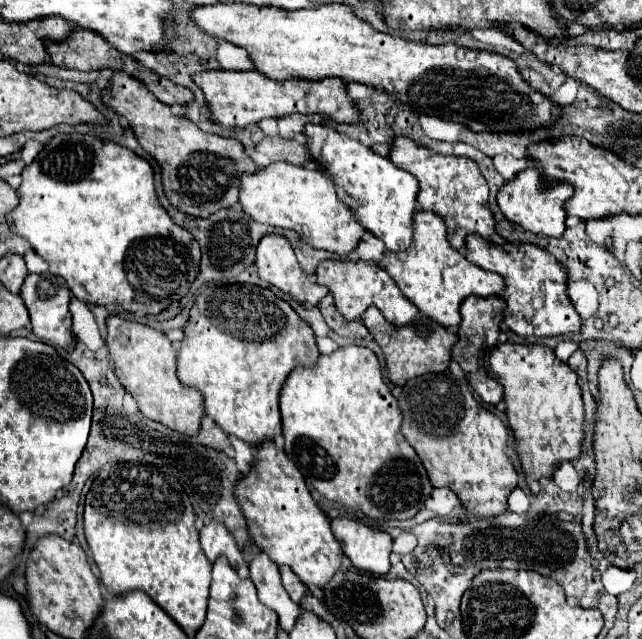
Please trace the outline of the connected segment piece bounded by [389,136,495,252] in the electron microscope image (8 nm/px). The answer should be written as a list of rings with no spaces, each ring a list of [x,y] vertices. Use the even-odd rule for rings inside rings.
[[[395,136],[391,142],[389,160],[395,166],[411,172],[419,180],[417,206],[421,210],[431,210],[443,218],[447,226],[447,240],[457,252],[465,250],[467,234],[479,234],[483,238],[489,238],[491,234],[495,234],[495,220],[487,202],[489,188],[479,166],[471,158],[435,154],[429,148],[423,148],[409,138]]]

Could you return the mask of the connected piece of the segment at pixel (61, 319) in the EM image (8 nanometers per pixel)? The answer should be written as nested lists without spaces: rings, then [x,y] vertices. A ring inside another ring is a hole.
[[[29,274],[27,280],[23,282],[19,296],[27,306],[33,334],[49,342],[51,346],[61,346],[65,350],[71,350],[75,344],[75,338],[71,332],[71,314],[69,314],[71,292],[67,284],[63,284],[63,280],[59,280],[59,276],[53,276],[53,274]]]

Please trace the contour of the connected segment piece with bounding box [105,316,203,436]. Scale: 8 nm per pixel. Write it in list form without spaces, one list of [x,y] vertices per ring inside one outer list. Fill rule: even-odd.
[[[119,316],[107,318],[107,350],[113,358],[115,376],[121,386],[137,400],[139,410],[163,426],[195,436],[203,418],[203,398],[197,390],[183,386],[175,374],[177,350],[167,340],[167,336],[149,326],[123,320]]]

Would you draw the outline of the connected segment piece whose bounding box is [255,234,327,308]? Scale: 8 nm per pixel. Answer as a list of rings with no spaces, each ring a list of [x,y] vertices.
[[[267,234],[263,236],[263,240],[259,242],[259,248],[257,248],[257,258],[255,258],[255,266],[257,266],[257,274],[261,280],[273,284],[275,288],[279,288],[283,294],[289,294],[295,302],[299,302],[301,306],[305,308],[313,308],[317,306],[317,302],[327,296],[327,288],[315,284],[311,278],[307,278],[307,274],[301,270],[295,254],[293,254],[293,248],[289,244],[289,240],[285,236],[279,236],[279,234]]]

